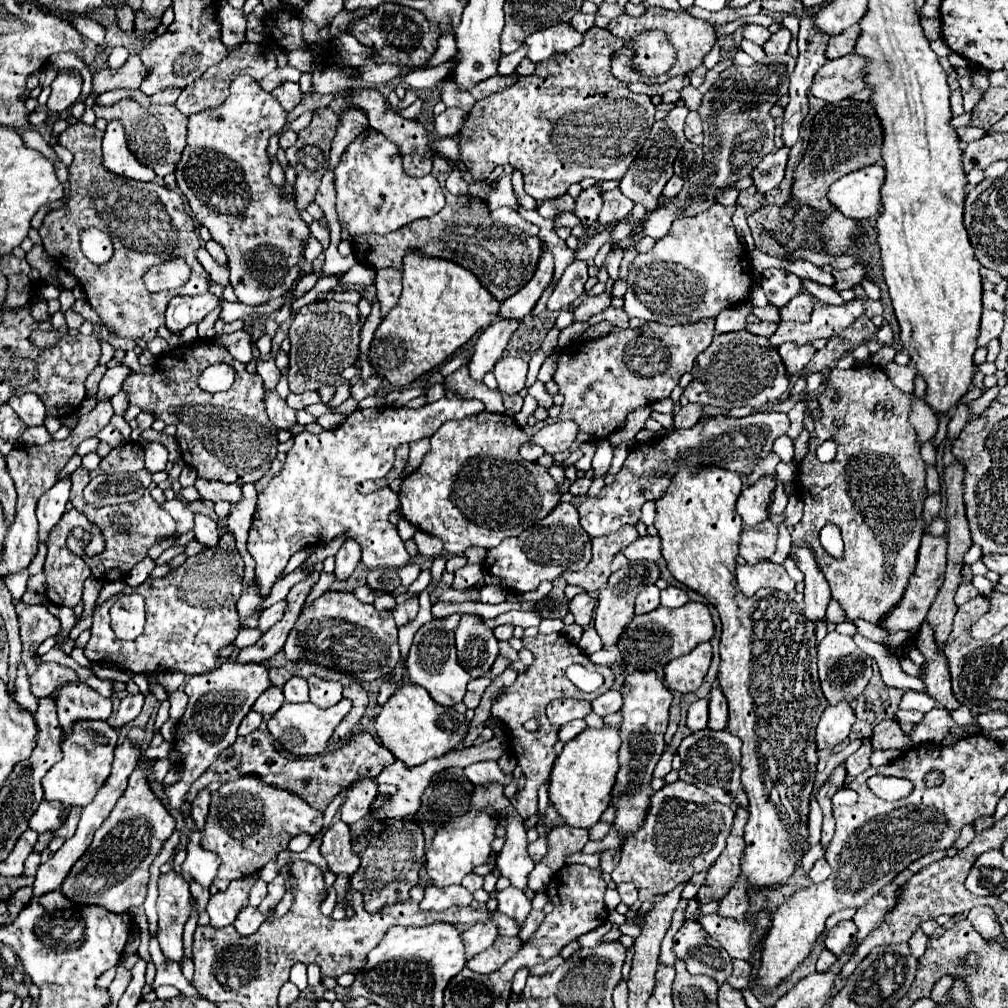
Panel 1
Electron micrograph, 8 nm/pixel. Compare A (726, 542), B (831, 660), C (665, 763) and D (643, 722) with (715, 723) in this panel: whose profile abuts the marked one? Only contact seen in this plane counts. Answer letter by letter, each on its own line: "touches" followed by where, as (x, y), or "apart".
A: touches (727, 703)
B: apart
C: apart
D: apart

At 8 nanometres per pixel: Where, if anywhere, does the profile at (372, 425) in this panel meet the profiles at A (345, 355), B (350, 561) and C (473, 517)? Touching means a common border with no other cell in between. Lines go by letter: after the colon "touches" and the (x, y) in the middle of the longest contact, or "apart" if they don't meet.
A: apart
B: touches (358, 546)
C: touches (455, 419)

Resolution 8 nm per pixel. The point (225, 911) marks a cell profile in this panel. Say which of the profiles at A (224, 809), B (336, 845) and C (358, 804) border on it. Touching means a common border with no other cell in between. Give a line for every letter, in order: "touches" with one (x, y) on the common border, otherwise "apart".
A: touches (236, 879)
B: apart
C: apart

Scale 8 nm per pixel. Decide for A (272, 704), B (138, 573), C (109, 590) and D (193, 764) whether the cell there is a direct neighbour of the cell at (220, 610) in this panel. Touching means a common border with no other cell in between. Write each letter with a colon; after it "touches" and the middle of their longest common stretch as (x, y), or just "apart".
A: apart
B: touches (139, 584)
C: touches (111, 596)
D: touches (207, 672)

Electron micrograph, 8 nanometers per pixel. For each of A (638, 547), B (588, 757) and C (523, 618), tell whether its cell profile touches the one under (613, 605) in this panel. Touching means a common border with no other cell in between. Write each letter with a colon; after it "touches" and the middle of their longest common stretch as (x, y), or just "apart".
A: touches (644, 560)
B: apart
C: apart

